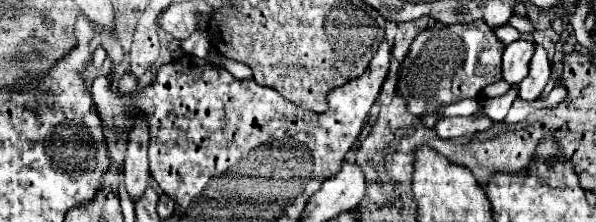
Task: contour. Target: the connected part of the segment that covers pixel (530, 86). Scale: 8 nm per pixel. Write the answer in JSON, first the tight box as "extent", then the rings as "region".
{"extent":[517,45,551,101],"region":[[[537,45],[535,55],[531,59],[531,71],[529,75],[519,83],[519,93],[517,97],[523,101],[537,101],[543,93],[543,87],[547,85],[551,75],[551,67],[549,67],[549,59],[547,59],[547,51]]]}

